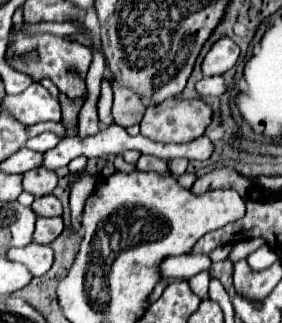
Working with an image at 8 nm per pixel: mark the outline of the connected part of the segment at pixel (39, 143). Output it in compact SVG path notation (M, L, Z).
M47 132L47 134L39 134L35 138L29 138L25 146L29 150L35 150L35 152L47 152L47 150L55 148L57 142L59 142L59 138L55 134L51 134L51 132Z

